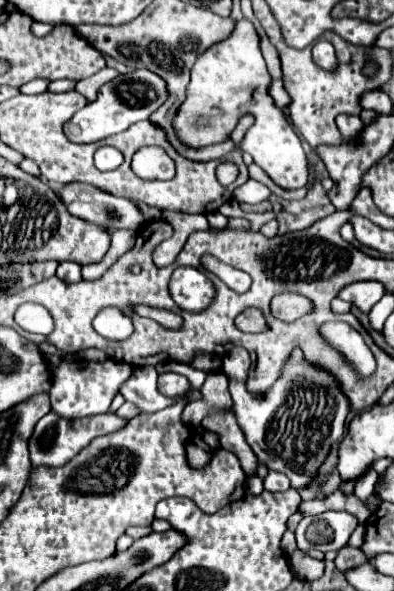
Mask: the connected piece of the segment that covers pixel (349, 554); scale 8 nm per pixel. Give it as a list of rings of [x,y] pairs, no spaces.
[[[353,546],[341,548],[341,550],[337,552],[337,558],[335,558],[335,566],[337,566],[341,572],[345,572],[345,570],[349,570],[349,568],[355,568],[355,566],[359,566],[359,564],[363,564],[363,562],[367,562],[365,554],[363,554],[359,548],[353,548]]]

